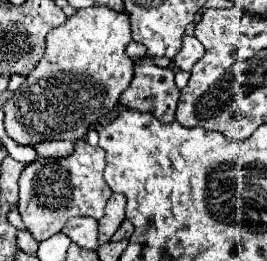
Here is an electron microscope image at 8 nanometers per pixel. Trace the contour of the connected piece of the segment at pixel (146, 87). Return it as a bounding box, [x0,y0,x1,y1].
[120,57,178,123]

